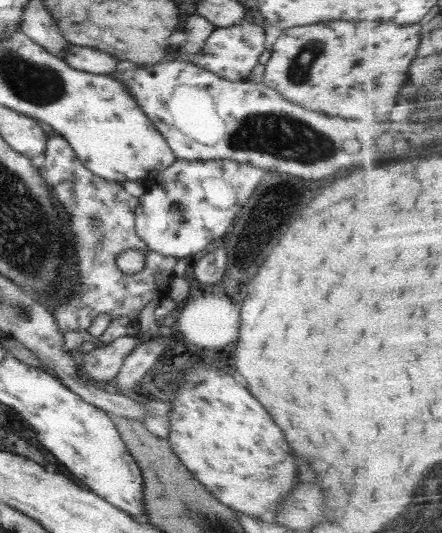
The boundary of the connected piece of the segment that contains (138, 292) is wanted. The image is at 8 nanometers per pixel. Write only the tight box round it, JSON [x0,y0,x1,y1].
[39,135,178,337]

